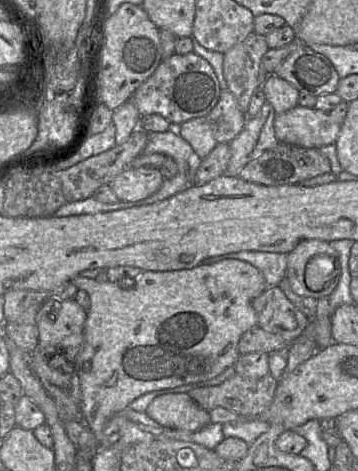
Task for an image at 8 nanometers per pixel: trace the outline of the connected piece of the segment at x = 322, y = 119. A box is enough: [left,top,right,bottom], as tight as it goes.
[274,105,341,149]

